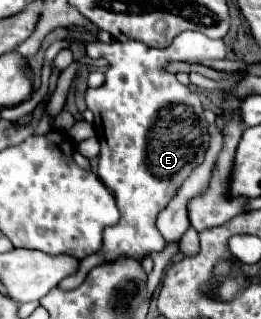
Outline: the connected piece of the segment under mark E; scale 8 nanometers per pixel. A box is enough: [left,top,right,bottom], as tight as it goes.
[86,31,226,261]

